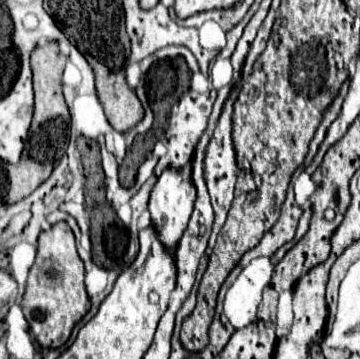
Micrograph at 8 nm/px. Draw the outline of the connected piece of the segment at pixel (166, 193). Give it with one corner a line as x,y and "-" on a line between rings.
166,168
152,188
150,214
160,240
174,248
194,210
194,184
182,168

